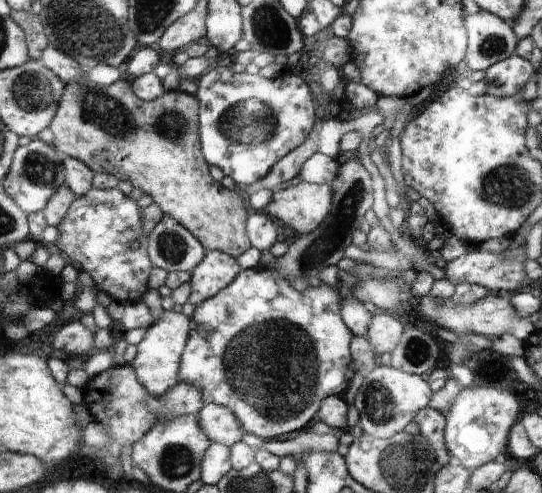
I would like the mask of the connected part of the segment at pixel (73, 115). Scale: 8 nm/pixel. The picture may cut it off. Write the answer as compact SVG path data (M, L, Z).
M127 75L108 87L96 86L92 81L68 83L61 108L54 118L51 130L55 135L53 144L65 157L74 157L86 162L96 173L112 173L131 180L135 186L142 187L148 195L154 197L158 207L165 215L170 215L181 223L204 249L220 250L238 257L250 249L249 237L246 237L246 207L240 191L224 189L208 173L208 163L201 150L200 118L201 104L195 95L186 95L184 91L165 91L156 101L146 101L138 97Z

